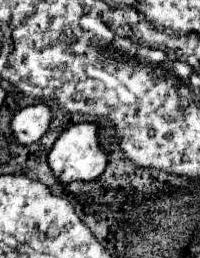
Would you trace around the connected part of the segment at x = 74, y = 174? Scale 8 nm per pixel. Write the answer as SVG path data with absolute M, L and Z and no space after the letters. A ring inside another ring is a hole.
M81 123L81 125L73 125L67 131L63 131L63 135L53 143L53 149L47 157L47 163L49 163L49 169L53 171L53 175L57 177L57 181L61 181L61 183L97 179L107 165L107 155L99 147L97 125Z

